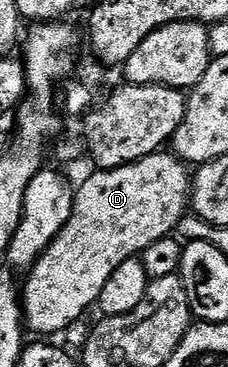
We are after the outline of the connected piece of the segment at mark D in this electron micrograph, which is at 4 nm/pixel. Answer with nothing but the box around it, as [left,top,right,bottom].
[21,153,192,337]

